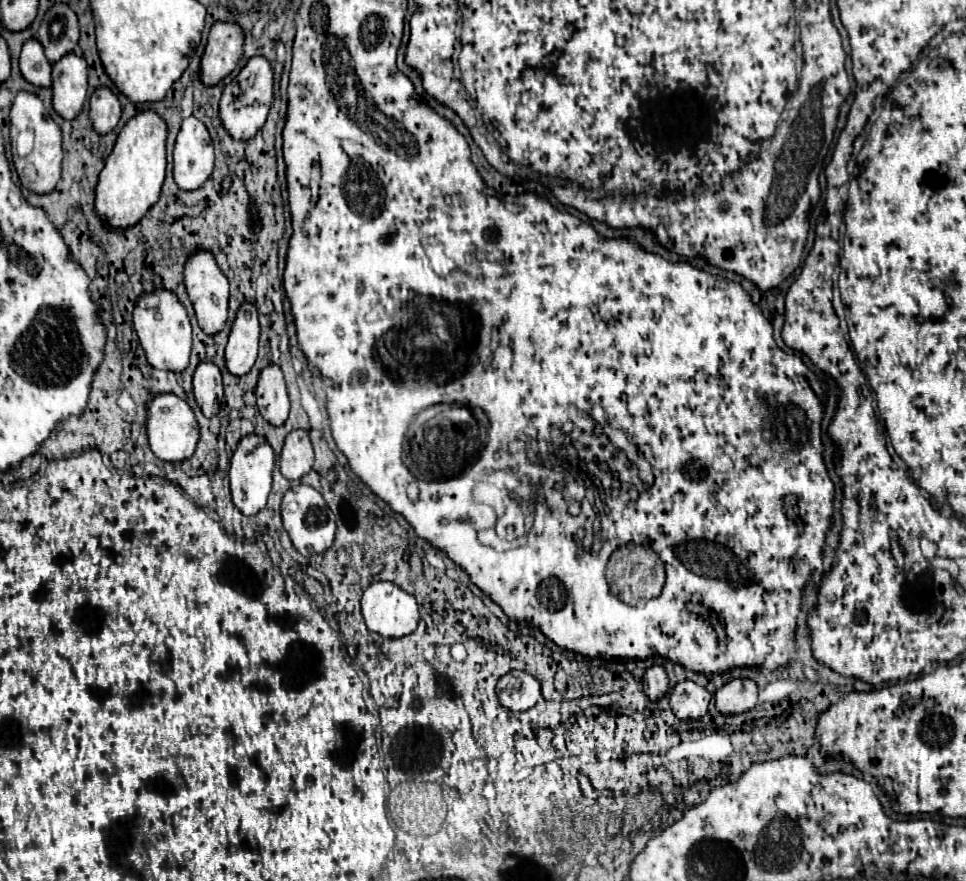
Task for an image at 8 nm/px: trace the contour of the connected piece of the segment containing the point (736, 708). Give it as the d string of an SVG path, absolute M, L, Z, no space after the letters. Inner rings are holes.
M734 678L716 690L716 710L720 714L742 714L758 702L758 686L750 678Z

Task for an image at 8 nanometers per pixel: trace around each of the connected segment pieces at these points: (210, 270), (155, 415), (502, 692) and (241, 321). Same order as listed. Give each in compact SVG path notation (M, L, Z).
M198 248L184 264L184 284L188 290L188 296L194 304L196 318L200 328L206 334L216 334L224 328L226 316L228 316L228 280L224 272L218 268L216 258L212 252L204 252L204 248Z
M158 394L148 402L148 410L148 440L152 452L166 462L180 462L190 458L200 440L200 426L188 402L176 394Z
M514 670L498 680L496 694L504 708L512 712L522 712L538 702L538 698L542 696L542 686L532 674Z
M244 302L236 314L226 344L226 366L234 376L244 376L256 362L258 356L260 322L258 310L252 302Z

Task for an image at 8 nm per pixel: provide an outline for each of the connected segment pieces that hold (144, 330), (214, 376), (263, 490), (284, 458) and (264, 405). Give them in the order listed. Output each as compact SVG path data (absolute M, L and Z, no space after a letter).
M154 288L152 292L142 294L134 304L134 328L146 352L146 358L154 368L182 372L188 366L190 348L192 348L190 318L184 304L178 300L178 296L172 290Z
M200 362L194 372L194 396L204 416L214 416L222 402L222 376L216 364Z
M248 434L238 442L238 448L236 448L230 464L232 466L230 466L228 476L230 476L232 500L242 514L252 516L266 506L266 498L268 498L270 488L272 488L272 470L274 470L272 446L268 444L268 440L264 440L264 436Z
M292 430L286 436L282 454L280 454L280 472L288 480L300 480L314 466L314 450L306 430Z
M268 364L262 368L256 396L258 396L258 410L270 424L280 426L286 422L290 402L288 402L284 374L278 364Z

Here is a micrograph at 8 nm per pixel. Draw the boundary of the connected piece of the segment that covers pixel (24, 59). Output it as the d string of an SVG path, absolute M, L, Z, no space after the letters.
M30 38L22 46L20 54L20 70L24 78L34 84L34 86L50 86L52 82L52 64L44 56L44 46L36 40Z

